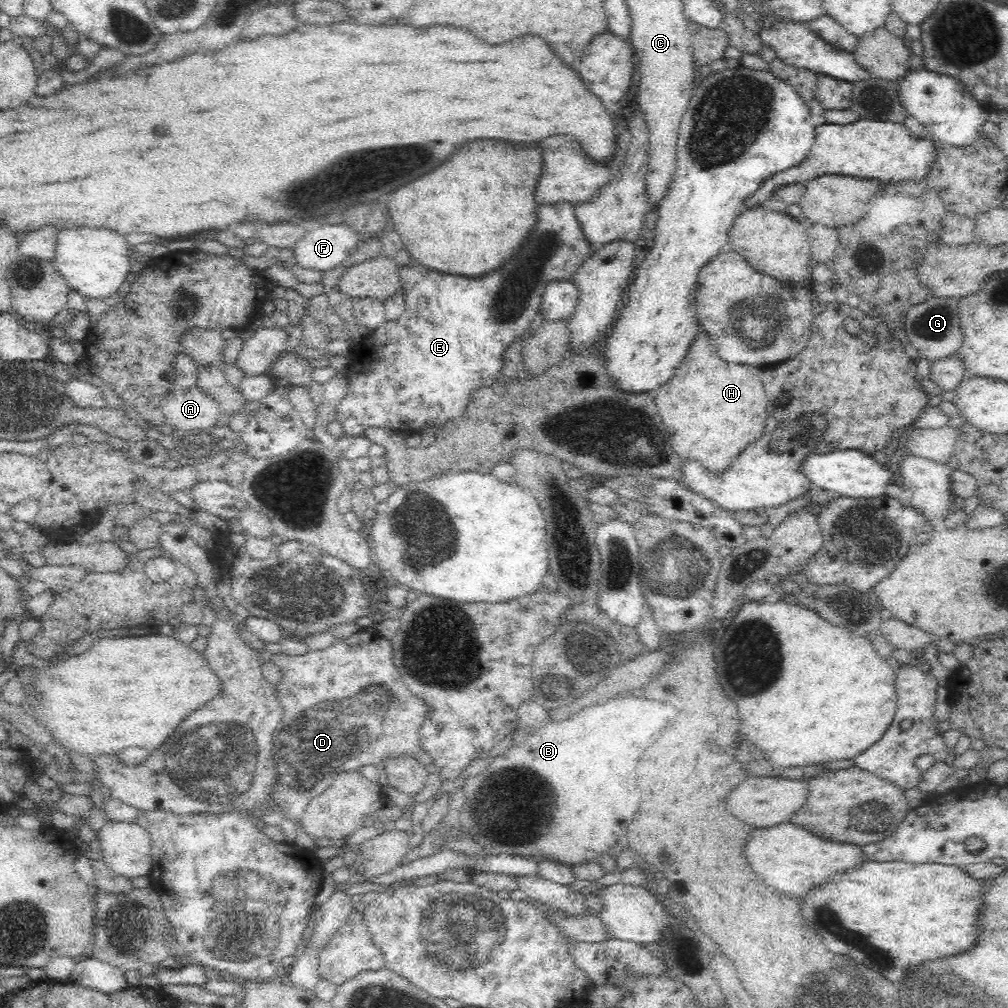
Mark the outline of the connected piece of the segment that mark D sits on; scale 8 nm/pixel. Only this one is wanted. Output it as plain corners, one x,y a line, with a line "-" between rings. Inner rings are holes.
362,628
348,638
336,639
333,644
322,650
310,650
303,655
276,653
270,659
282,672
275,686
283,717
272,740
278,778
272,788
272,800
281,812
296,824
296,841
300,849
315,850
314,837
302,827
306,806
332,786
338,774
358,771
362,766
373,764
381,769
388,758
411,756
426,766
431,763
430,755
418,742
418,728
424,722
426,706
410,692
396,665
393,663
391,641
382,638
372,628
-
398,706
402,718
390,718
390,710

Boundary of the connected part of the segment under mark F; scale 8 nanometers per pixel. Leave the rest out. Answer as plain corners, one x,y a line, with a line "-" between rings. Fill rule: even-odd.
344,224
309,226
306,236
293,246
293,261
300,267
330,272
357,251
360,235

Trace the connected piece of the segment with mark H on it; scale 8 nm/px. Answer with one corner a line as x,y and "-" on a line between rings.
700,332
692,340
686,354
687,356
674,376
654,392
655,405
658,414
666,424
667,431
670,432
671,445
679,458
682,461
688,458
697,460
702,462
702,466
706,466
705,469
708,472
722,474
731,462
734,462
734,458
738,458
738,454
746,448
746,438
750,444
763,436
762,430
765,430
764,424
768,416
766,412
768,401
761,381
761,369
728,363
720,359
715,340
704,332

